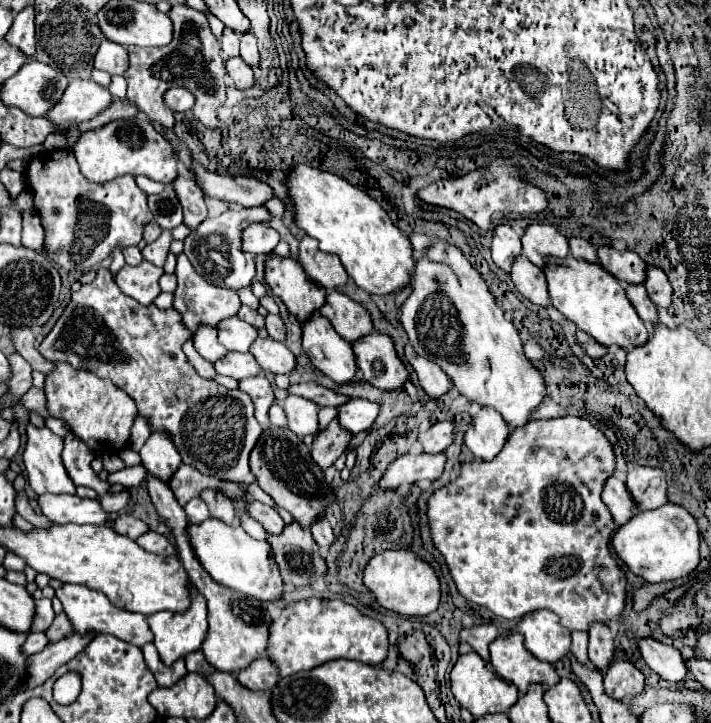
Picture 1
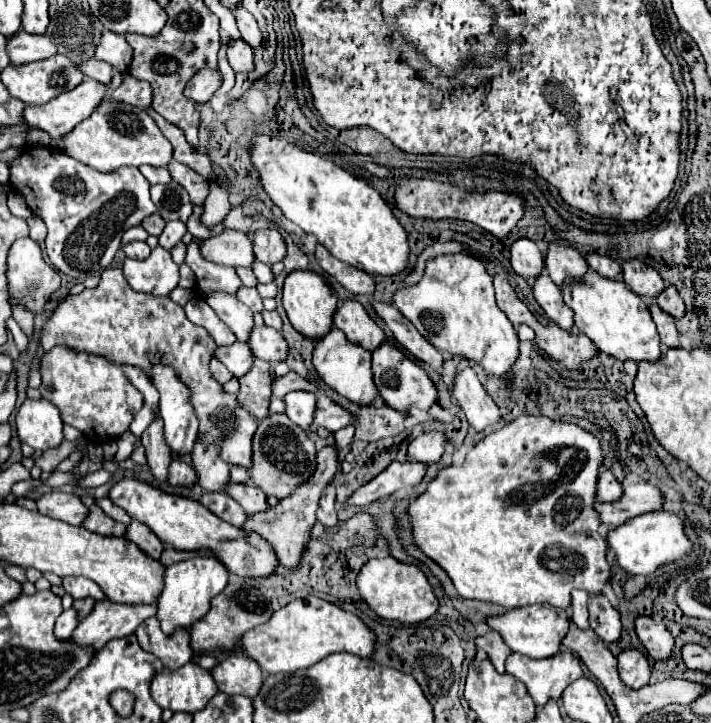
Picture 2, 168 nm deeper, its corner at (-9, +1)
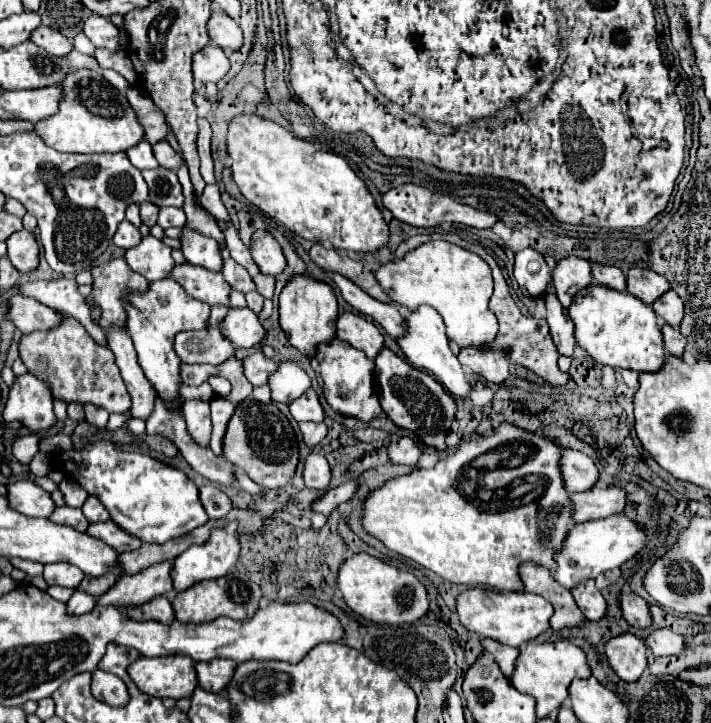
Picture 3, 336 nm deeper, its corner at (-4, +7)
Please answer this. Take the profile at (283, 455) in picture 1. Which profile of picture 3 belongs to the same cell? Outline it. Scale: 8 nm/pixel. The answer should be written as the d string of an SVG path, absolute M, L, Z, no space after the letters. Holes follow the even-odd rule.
M248 399L244 401L244 405L236 407L236 413L228 423L224 437L224 457L234 467L246 471L248 477L260 487L280 489L296 473L300 447L290 421L274 403L260 403L256 399Z

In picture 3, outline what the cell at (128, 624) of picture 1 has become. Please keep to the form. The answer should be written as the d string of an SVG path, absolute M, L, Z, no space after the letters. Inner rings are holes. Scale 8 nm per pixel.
M48 563L48 565L44 565L44 579L50 585L76 589L80 585L80 581L84 579L84 573L72 563Z

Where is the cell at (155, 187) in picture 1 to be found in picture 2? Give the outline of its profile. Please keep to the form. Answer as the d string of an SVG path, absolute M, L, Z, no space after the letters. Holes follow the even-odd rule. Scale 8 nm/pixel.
M139 167L139 171L145 175L145 179L155 185L155 183L169 183L171 175L165 171L165 167Z

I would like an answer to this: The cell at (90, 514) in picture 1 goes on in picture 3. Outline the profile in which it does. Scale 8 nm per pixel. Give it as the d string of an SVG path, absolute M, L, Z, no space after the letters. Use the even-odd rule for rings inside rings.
M16 481L8 485L10 505L28 517L50 517L56 509L52 495L34 481Z

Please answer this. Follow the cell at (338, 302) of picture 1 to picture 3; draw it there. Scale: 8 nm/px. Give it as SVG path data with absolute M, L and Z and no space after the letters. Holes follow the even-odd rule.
M342 313L336 321L336 337L348 341L354 349L364 351L370 359L374 359L384 347L384 337L374 323L368 323L366 317L356 313Z

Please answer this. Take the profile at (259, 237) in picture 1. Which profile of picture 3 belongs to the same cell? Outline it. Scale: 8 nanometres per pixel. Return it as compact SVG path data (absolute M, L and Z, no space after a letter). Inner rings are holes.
M256 231L252 235L252 257L262 273L278 275L286 267L286 259L280 243L268 231Z

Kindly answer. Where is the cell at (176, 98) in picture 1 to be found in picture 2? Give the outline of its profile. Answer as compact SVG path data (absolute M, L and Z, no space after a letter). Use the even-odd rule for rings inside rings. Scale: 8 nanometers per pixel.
M219 69L197 71L197 75L193 75L193 79L185 87L185 97L197 103L207 103L213 97L213 93L221 87L221 83L223 83L223 75Z

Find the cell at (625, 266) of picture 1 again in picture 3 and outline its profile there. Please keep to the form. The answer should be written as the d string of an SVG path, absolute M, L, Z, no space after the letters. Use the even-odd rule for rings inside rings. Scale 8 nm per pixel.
M632 267L626 275L626 291L632 293L634 297L642 299L644 303L654 303L662 293L664 293L664 277L650 271L650 269L640 269Z

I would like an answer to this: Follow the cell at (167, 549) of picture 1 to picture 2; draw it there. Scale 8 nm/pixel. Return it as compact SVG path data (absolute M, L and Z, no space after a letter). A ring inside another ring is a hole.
M131 521L127 525L125 539L133 541L151 559L157 559L161 555L161 551L163 551L163 543L157 539L157 535L153 535L153 531L149 531L149 527L145 527L145 525L137 523L137 521Z

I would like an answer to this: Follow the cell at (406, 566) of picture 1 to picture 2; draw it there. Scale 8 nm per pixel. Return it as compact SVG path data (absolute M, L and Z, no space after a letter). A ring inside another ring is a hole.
M393 557L369 559L357 575L357 589L359 589L361 599L369 605L369 609L387 621L421 623L429 619L439 607L439 601L433 595L433 589L429 581L425 579L423 571L415 565L399 563Z

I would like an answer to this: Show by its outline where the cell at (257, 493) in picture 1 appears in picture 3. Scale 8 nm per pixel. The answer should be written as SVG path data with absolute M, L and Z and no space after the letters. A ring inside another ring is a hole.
M214 395L210 401L212 407L212 439L210 449L214 455L222 455L222 441L226 435L226 427L230 417L234 415L234 405L230 401L224 401L220 395Z

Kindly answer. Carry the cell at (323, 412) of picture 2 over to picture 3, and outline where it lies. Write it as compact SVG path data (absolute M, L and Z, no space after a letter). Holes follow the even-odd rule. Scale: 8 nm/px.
M308 389L300 401L292 401L290 405L290 413L296 421L314 421L320 423L326 419L326 413L318 401L318 395L314 389Z

